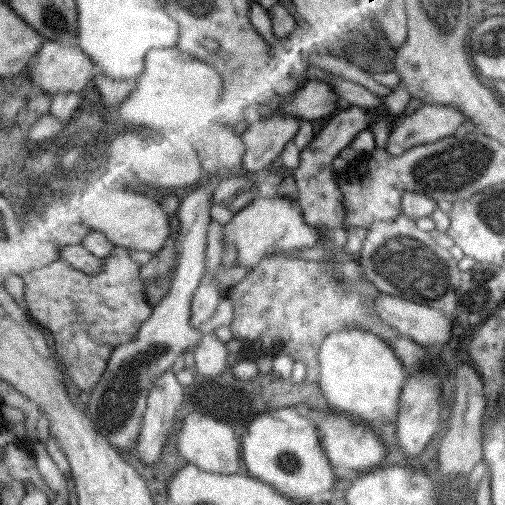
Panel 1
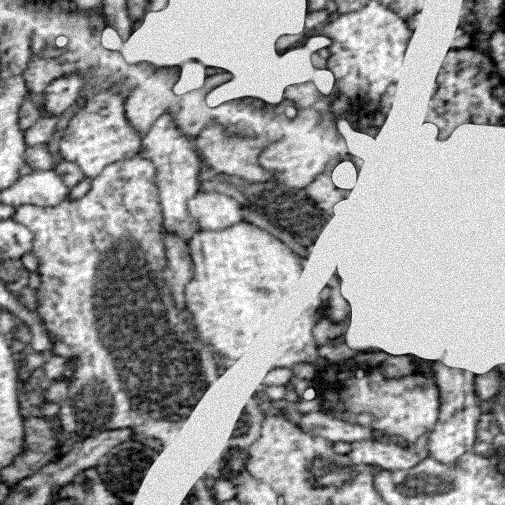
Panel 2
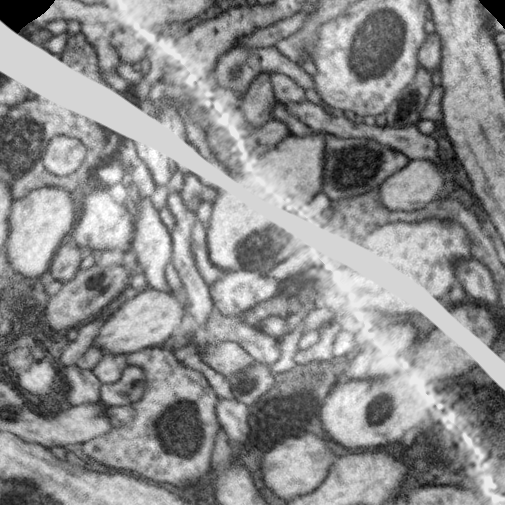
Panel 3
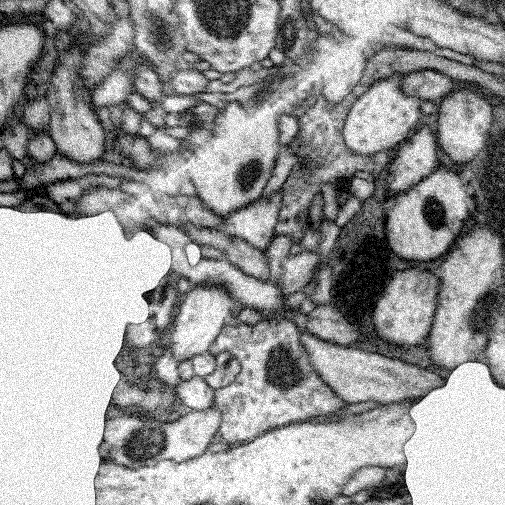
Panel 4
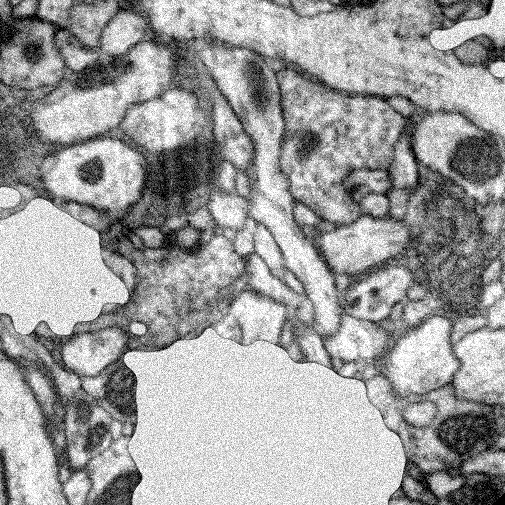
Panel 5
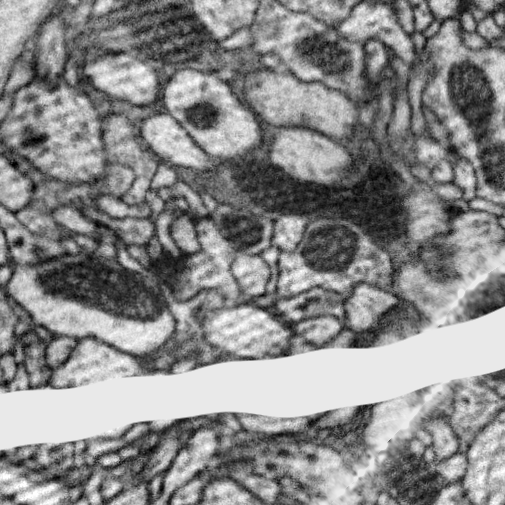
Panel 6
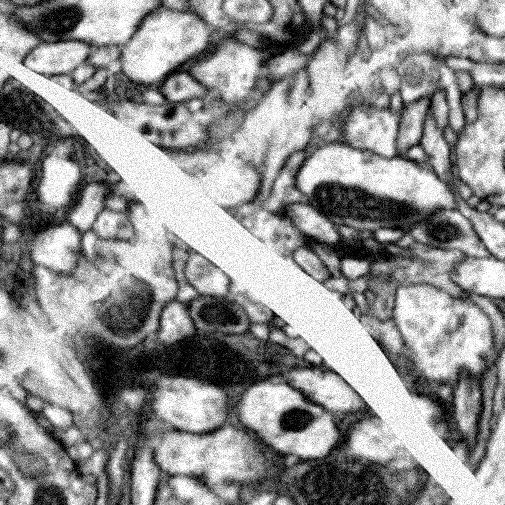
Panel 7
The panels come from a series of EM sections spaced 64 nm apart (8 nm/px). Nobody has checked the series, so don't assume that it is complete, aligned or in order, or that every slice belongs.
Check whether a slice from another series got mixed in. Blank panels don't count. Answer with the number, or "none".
2

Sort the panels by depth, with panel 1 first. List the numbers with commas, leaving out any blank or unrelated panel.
1, 5, 4, 3, 7, 6

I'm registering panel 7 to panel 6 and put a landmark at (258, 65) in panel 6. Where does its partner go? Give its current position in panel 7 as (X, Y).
(242, 477)

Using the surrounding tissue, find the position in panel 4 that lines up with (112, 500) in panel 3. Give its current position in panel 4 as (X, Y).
(271, 461)

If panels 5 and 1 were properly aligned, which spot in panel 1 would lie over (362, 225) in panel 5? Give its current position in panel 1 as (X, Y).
(122, 240)

